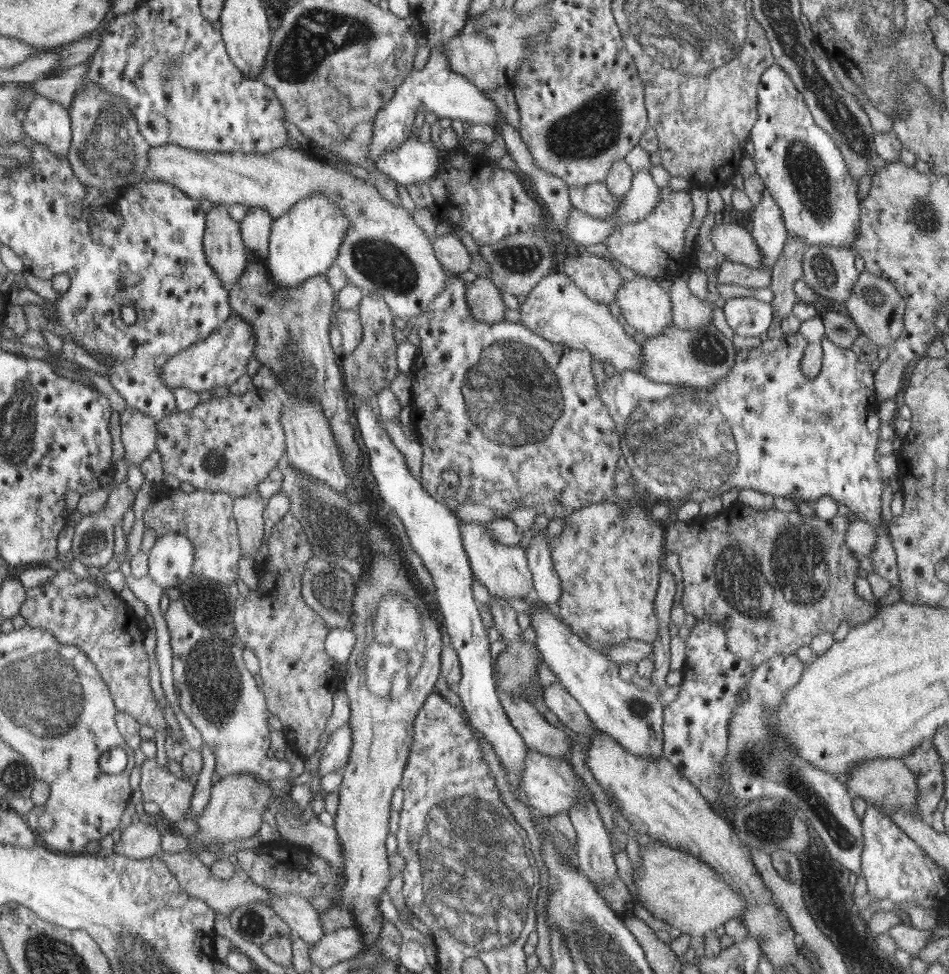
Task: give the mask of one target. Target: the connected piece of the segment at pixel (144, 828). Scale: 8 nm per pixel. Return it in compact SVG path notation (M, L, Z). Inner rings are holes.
M142 822L128 826L119 842L113 844L113 854L121 854L128 858L148 858L156 856L160 850L160 832L153 824L144 825Z

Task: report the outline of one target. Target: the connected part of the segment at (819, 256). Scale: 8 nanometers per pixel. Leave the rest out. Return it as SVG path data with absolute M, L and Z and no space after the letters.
M810 246L803 254L803 281L810 291L820 296L823 304L831 301L843 304L848 301L860 272L855 268L855 252L850 246Z

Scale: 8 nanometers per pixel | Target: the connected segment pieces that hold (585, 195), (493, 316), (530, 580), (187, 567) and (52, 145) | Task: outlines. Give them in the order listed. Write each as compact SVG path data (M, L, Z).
M597 182L583 187L570 187L571 204L600 221L615 219L622 198L617 198L607 189L606 182Z
M476 278L466 285L466 300L471 317L480 322L503 322L508 309L503 300L503 292L488 278Z
M461 520L464 547L471 559L472 570L476 578L489 590L492 597L524 598L534 586L534 575L527 563L524 548L508 546L496 542L487 531L486 523L467 523Z
M182 532L157 538L149 552L148 576L163 589L175 588L192 575L195 546Z
M46 95L35 96L32 104L28 105L23 119L23 129L36 143L44 143L59 157L66 157L71 148L71 117L67 108L58 101L51 101Z

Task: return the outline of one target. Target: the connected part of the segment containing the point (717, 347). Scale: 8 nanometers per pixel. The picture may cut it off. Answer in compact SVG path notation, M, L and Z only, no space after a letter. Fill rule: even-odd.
M712 322L706 323L698 331L680 330L672 325L664 333L648 337L645 343L640 344L643 348L640 373L658 383L715 388L719 380L735 366L738 348L732 342Z

